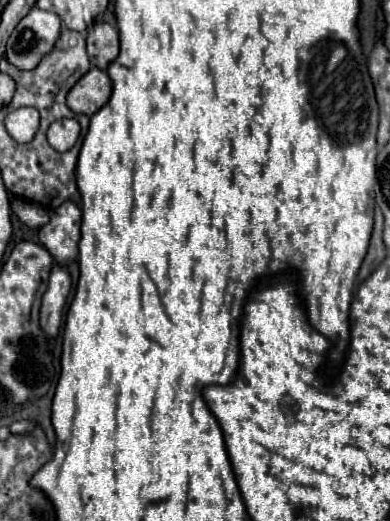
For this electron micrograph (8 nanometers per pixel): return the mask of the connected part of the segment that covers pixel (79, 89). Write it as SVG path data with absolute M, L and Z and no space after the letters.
M90 68L68 92L68 108L76 114L96 114L112 94L112 80L100 68Z

